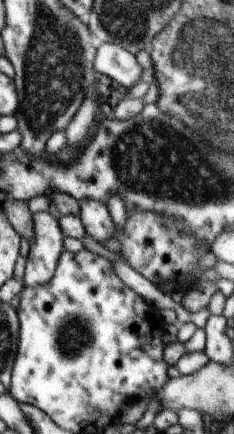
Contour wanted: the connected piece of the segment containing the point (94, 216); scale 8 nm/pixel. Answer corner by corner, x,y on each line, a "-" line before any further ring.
81,200
80,220
85,231
99,243
114,238
116,224
114,224
108,208
101,202
94,200

